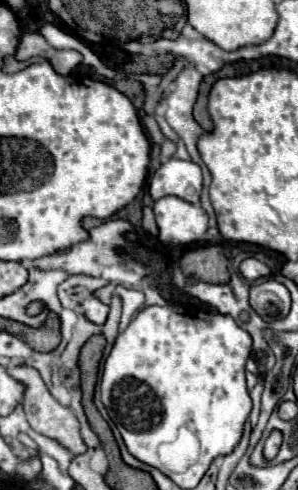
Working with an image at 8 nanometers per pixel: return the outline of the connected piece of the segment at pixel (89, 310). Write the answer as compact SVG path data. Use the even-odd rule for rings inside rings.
M87 296L83 302L81 302L81 310L85 314L87 320L91 320L93 324L105 324L107 320L107 314L109 314L109 306L105 306L99 298L95 296Z

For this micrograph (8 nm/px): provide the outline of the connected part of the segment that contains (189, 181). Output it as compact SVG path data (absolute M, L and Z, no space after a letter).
M171 158L163 162L149 180L149 194L153 200L159 200L163 196L177 196L191 204L199 204L201 190L201 168L191 160Z

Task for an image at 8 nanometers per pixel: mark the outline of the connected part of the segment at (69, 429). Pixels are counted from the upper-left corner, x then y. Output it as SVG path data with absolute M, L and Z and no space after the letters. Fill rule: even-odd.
M15 366L15 368L7 368L7 374L13 376L15 380L19 380L25 388L25 394L23 394L23 408L25 408L25 416L27 416L27 422L31 424L31 428L51 440L57 440L63 448L67 448L73 456L79 456L85 452L85 442L81 440L81 434L79 434L79 424L77 424L77 418L73 416L73 412L67 408L67 406L61 406L47 390L47 386L43 384L39 372L35 368L29 368L29 366Z

